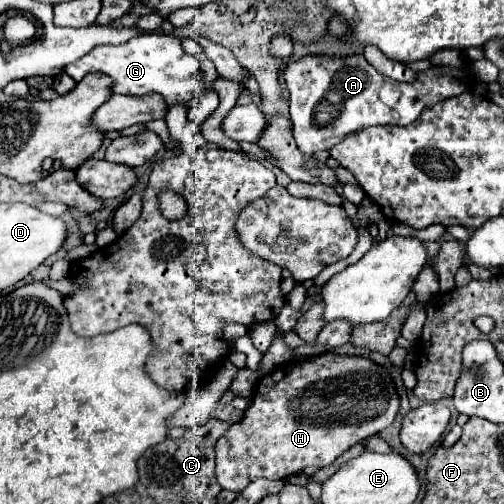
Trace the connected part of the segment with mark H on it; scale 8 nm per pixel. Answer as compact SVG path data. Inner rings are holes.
M316 355L310 359L292 361L274 373L264 375L258 381L250 407L244 411L244 419L230 425L230 429L216 443L216 479L222 489L240 493L248 483L258 477L288 479L306 467L326 467L334 463L352 445L364 441L370 435L384 431L398 413L398 395L392 385L390 373L364 357L340 357L340 355Z

